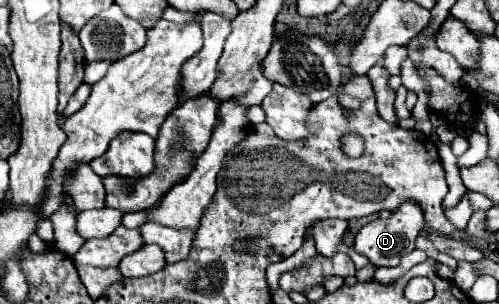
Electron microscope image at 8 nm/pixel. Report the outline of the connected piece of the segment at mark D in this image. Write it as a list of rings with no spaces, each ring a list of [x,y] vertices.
[[[403,203],[403,207],[393,211],[389,219],[385,219],[385,221],[375,219],[375,221],[367,223],[357,233],[353,249],[357,253],[365,255],[369,259],[369,263],[373,263],[375,267],[397,267],[401,257],[415,249],[415,239],[423,227],[425,227],[425,219],[421,217],[421,211],[417,211],[417,207],[413,207],[413,203]]]

